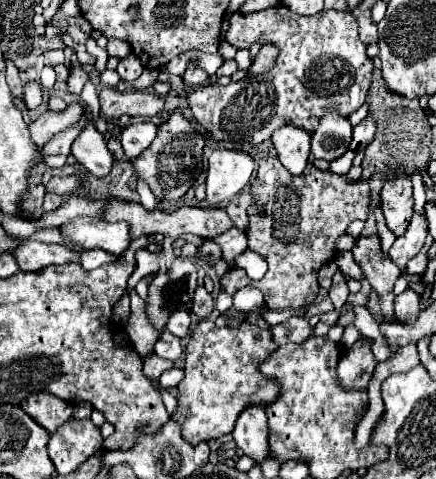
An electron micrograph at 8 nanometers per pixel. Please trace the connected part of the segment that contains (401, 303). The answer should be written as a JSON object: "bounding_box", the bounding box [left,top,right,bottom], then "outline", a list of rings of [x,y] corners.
{"bounding_box":[395,289,419,323],"outline":[[[405,289],[395,297],[395,315],[399,323],[413,323],[419,315],[419,295],[413,289]]]}

